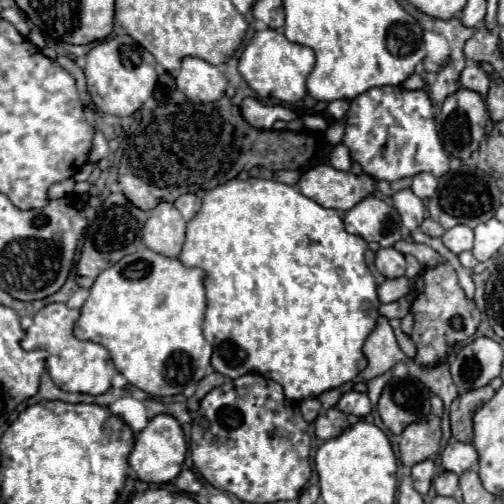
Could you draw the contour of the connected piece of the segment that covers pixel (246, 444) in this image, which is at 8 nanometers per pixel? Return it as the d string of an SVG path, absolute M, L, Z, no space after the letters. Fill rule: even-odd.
M258 373L238 379L226 379L224 385L212 389L192 417L190 451L198 473L216 489L228 491L246 503L272 503L298 499L302 487L310 479L310 425L300 415L300 407L284 397L282 387Z

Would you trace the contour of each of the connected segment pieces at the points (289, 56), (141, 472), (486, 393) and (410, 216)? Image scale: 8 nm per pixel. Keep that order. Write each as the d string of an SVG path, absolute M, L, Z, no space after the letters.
M264 29L256 31L250 43L244 47L238 63L240 75L256 91L258 97L274 97L282 103L296 103L306 95L306 77L316 63L316 55L310 47L290 43L280 31Z
M154 415L146 429L142 429L138 435L136 435L136 443L134 443L134 449L130 453L130 467L134 469L136 477L144 483L154 483L154 485L162 485L162 483L168 483L172 481L180 469L182 469L182 463L184 463L184 457L186 457L186 441L184 441L184 433L178 425L178 421L172 417L172 415Z
M490 385L480 389L470 389L460 393L450 407L450 425L452 425L452 437L462 443L472 441L472 417L476 409L480 409L488 399L492 399L494 389Z
M402 189L392 195L392 205L400 213L402 225L406 229L418 229L420 221L424 219L424 203L420 197L412 193L412 189Z

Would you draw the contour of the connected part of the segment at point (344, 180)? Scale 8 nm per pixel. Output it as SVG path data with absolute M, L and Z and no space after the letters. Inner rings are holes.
M320 163L304 171L296 187L318 205L344 213L372 195L374 179L370 175L354 175L352 171L338 171L328 163Z

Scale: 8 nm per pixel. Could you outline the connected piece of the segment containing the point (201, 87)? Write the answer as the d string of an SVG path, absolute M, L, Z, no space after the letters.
M186 57L180 75L176 77L176 85L190 101L208 103L218 101L226 93L228 79L218 67L198 57Z

